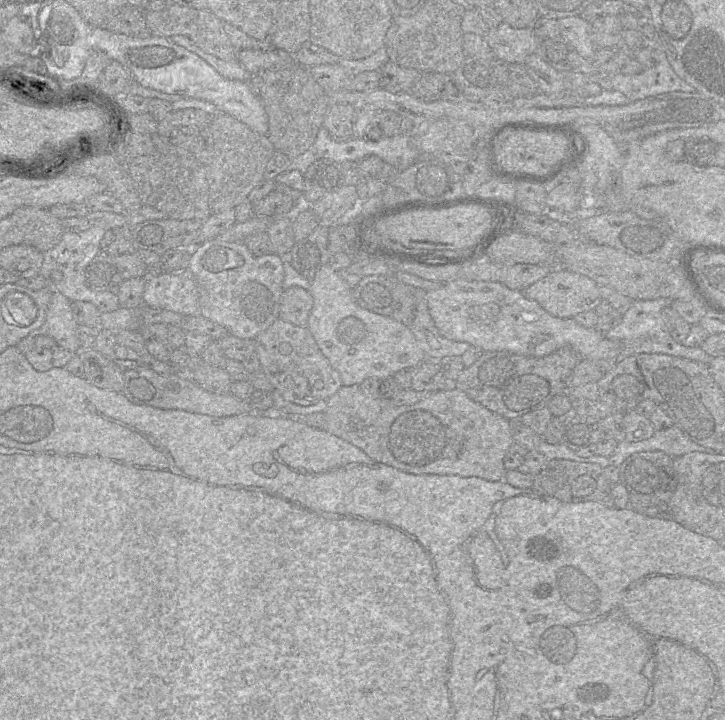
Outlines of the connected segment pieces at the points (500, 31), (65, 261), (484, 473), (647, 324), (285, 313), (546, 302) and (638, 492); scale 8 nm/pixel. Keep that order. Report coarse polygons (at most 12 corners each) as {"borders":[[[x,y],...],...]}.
{"borders":[[[505,22],[485,38],[496,58],[523,64],[541,42],[531,27]],[[106,229],[64,232],[40,275],[73,301],[117,310],[116,291],[87,285],[85,269]],[[359,385],[325,430],[403,472],[503,480],[509,420],[454,388]],[[632,300],[620,323],[604,332],[657,353],[708,364],[701,347],[673,340],[662,310],[673,300]],[[294,286],[281,296],[279,318],[307,326],[310,291]],[[563,267],[522,292],[572,319],[602,301],[594,280]],[[629,456],[619,483],[629,507],[667,504],[677,486],[674,459]]]}

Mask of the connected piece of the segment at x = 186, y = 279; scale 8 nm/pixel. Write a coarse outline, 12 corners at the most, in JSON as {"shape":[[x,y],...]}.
{"shape":[[187,270],[148,273],[143,305],[182,315],[199,312]]}

